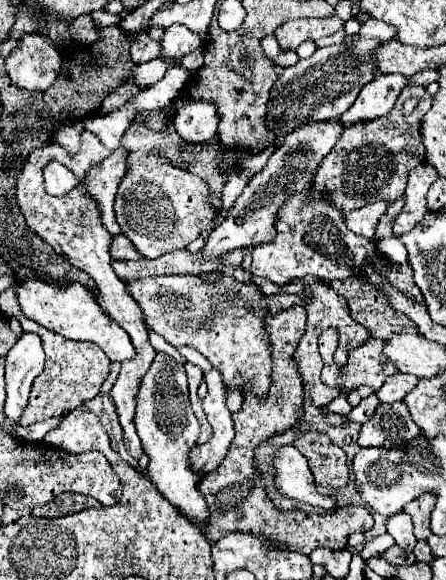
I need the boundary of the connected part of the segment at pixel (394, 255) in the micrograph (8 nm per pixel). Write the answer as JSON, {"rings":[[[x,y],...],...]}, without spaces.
{"rings":[[[395,236],[391,238],[385,238],[385,240],[379,240],[377,242],[377,248],[393,262],[393,264],[407,264],[407,250],[403,246],[403,242]]]}

